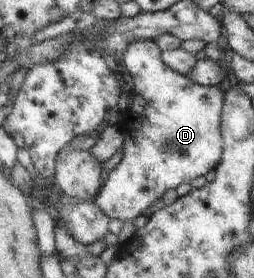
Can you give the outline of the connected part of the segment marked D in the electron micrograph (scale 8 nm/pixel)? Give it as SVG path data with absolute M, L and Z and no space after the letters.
M140 40L128 46L122 63L133 79L134 91L131 105L118 124L124 142L120 163L108 173L104 187L94 200L112 220L134 221L138 215L150 213L154 203L162 200L164 193L180 187L182 183L194 181L221 163L224 141L221 132L224 108L224 87L203 86L192 81L190 76L177 72L163 60L163 51L154 40Z

